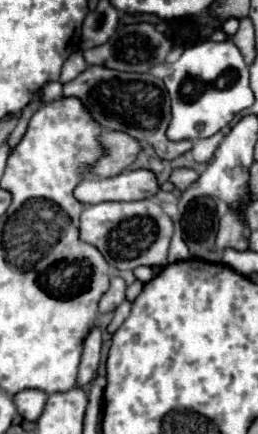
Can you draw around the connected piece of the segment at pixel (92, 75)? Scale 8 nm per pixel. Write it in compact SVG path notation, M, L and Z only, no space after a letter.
M91 65L73 81L63 85L63 95L79 97L103 129L123 131L139 141L151 143L161 159L175 159L193 147L191 141L175 143L167 139L165 133L167 133L167 123L171 123L171 97L167 95L165 83L151 73L135 75L135 73L111 71L109 67L101 65Z

